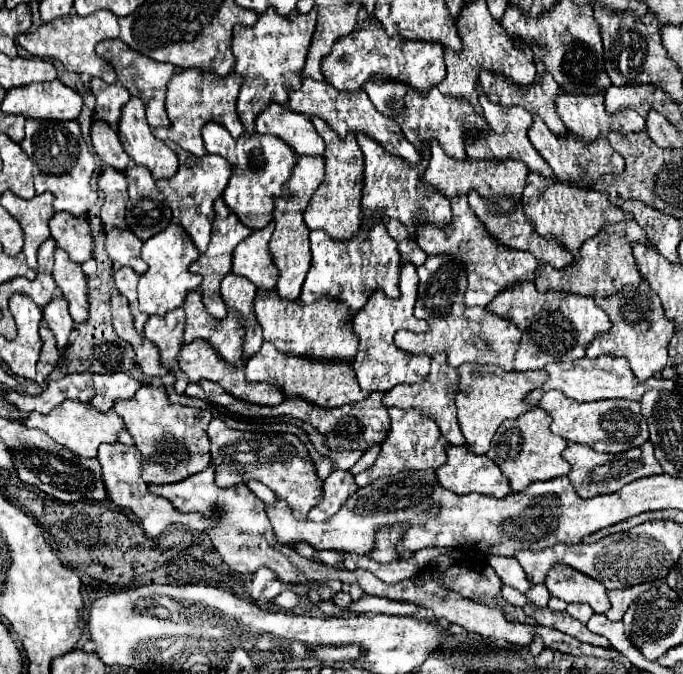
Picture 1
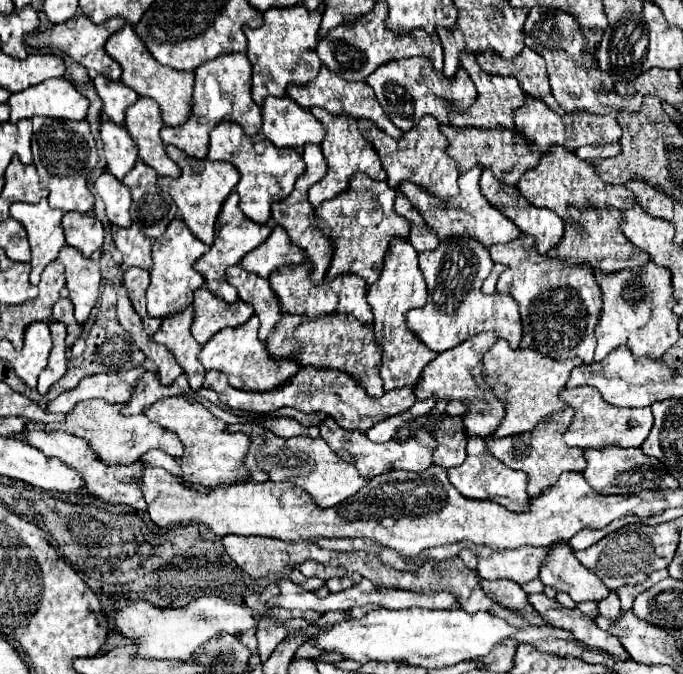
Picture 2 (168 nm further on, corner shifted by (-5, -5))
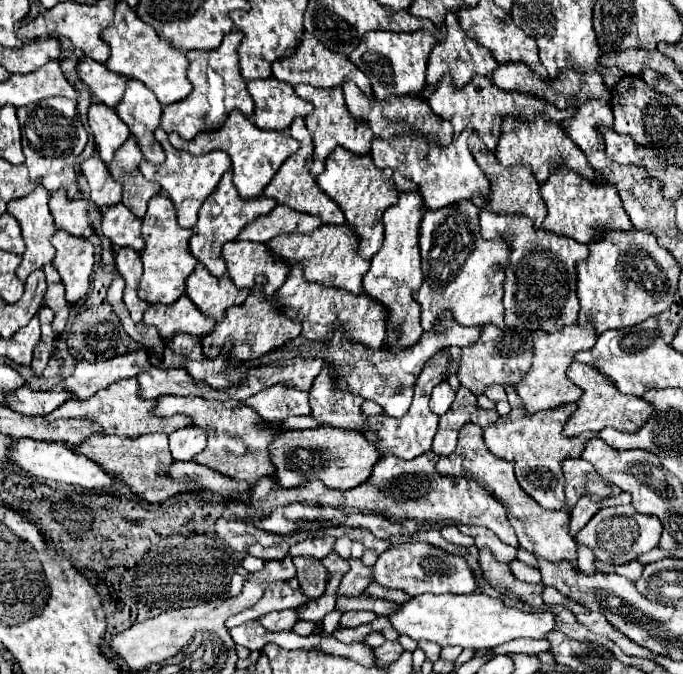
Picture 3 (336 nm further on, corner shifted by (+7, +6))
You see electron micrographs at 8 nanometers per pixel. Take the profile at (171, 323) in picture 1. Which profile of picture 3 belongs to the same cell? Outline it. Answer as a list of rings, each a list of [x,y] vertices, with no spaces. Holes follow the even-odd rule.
[[[184,294],[174,304],[150,304],[144,314],[144,324],[158,328],[164,342],[170,342],[176,332],[186,332],[192,336],[208,336],[214,328],[214,320],[204,316],[194,302]]]

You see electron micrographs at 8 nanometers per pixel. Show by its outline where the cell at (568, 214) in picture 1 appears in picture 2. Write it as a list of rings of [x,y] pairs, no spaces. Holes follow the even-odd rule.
[[[550,147],[548,155],[544,155],[534,169],[526,171],[520,177],[516,187],[520,189],[520,193],[530,203],[534,203],[536,207],[552,209],[564,221],[570,221],[568,205],[574,205],[574,207],[580,207],[580,209],[590,207],[590,205],[598,205],[598,207],[610,205],[610,207],[616,207],[616,209],[624,211],[624,207],[628,207],[628,203],[632,203],[632,199],[634,199],[634,195],[630,195],[628,187],[624,187],[624,185],[606,185],[600,179],[600,175],[596,173],[592,163],[578,159],[574,153],[570,153],[564,147]],[[544,181],[568,181],[568,183],[544,183]]]

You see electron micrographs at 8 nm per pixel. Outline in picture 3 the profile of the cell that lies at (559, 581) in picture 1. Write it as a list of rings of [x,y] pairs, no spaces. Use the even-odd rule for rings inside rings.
[[[464,424],[458,434],[458,446],[450,456],[442,456],[436,464],[436,472],[442,476],[456,476],[456,478],[470,478],[484,486],[504,508],[508,520],[518,536],[520,548],[534,554],[536,558],[544,558],[548,562],[562,562],[568,560],[576,570],[576,542],[568,534],[568,520],[570,516],[564,510],[544,510],[540,508],[518,484],[514,476],[514,464],[492,456],[482,440],[482,428],[478,424]]]

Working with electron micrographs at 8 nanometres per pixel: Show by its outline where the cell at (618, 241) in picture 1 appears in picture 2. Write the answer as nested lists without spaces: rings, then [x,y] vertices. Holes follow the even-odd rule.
[[[570,205],[568,213],[576,221],[576,225],[570,225],[570,223],[564,225],[562,241],[548,251],[550,257],[558,257],[558,259],[564,259],[576,265],[588,263],[600,271],[620,271],[626,267],[636,269],[650,261],[650,255],[638,249],[634,243],[630,243],[626,235],[620,231],[620,211],[618,209],[612,209],[612,207],[576,209]]]

